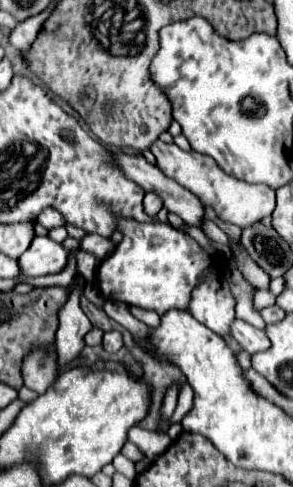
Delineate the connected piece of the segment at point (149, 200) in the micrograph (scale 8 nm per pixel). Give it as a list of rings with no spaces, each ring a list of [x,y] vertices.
[[[146,193],[144,197],[144,211],[150,213],[150,217],[156,217],[156,213],[162,209],[162,199],[156,193]]]

